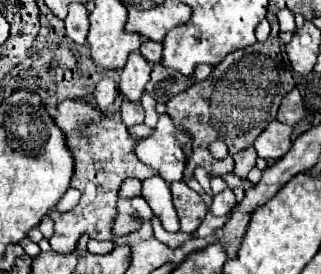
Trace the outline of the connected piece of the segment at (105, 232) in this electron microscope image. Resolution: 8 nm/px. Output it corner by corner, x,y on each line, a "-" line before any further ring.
64,100
58,106
58,116
54,122
66,134
68,148
76,160
72,188
80,190
82,196
74,210
70,210
66,214
50,212
50,218
54,220
54,236
50,238
52,250
70,254
70,250
74,250
78,238
84,232
88,232
90,238
94,238
94,240
112,240
114,244
118,244
120,238
114,238
110,226
114,224
114,206
118,200
120,184
126,178
146,180
150,176
156,176
158,172
150,170
136,158
136,154
134,154
136,140
132,140
128,136
128,130
118,112
104,116
104,114
98,114
98,110
88,102

